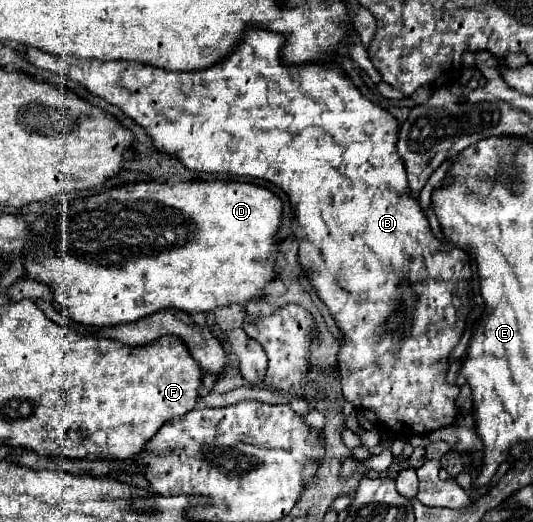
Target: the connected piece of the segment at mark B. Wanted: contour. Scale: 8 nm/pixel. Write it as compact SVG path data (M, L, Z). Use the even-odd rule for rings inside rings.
M250 29L244 35L244 41L236 47L236 51L226 57L224 61L220 61L214 67L202 69L202 71L194 71L194 73L176 73L176 71L164 71L152 65L144 65L138 61L98 61L98 59L76 59L76 57L60 57L60 55L50 55L44 51L38 51L34 47L20 47L18 51L22 53L24 59L28 59L30 63L34 63L40 69L46 71L54 71L58 75L66 75L78 83L82 83L92 95L102 97L104 101L108 101L110 105L116 105L118 109L122 109L122 113L130 119L134 119L140 127L146 129L148 137L152 139L152 145L156 147L156 151L176 157L182 161L184 167L192 169L192 171L204 171L204 173L232 173L232 175L254 175L258 179L270 181L274 185L278 185L290 199L290 205L294 209L294 225L292 225L292 233L298 241L298 263L300 267L306 271L306 277L310 279L312 287L316 289L318 297L326 303L330 315L334 317L338 329L342 331L342 347L338 351L338 371L340 371L340 383L342 383L342 395L346 401L350 401L354 405L354 409L370 409L376 413L376 427L386 429L386 431L402 431L402 433L412 433L412 435L430 435L432 431L444 429L448 427L454 419L456 419L456 399L460 393L460 387L456 383L448 383L446 381L446 363L456 347L456 343L462 337L464 331L464 323L466 317L472 309L472 301L468 301L466 291L470 291L470 279L472 279L472 269L470 269L470 261L466 253L458 253L458 247L448 247L448 243L436 241L434 243L434 234L430 224L427 221L425 213L420 209L418 199L412 197L410 185L408 185L408 177L406 177L406 167L404 161L400 159L398 151L396 151L396 143L398 143L398 121L390 115L390 112L372 101L364 103L364 111L360 111L360 91L352 85L352 81L342 75L342 71L334 65L304 65L304 67L286 67L280 63L280 47L284 45L284 35L280 33L272 33L266 29ZM402 283L408 283L412 287L414 293L414 309L412 309L412 327L408 331L408 335L404 333L404 317L406 317L406 303L404 303L404 291L402 291ZM446 307L456 309L458 313L458 321L454 327L448 327L446 319L444 319L444 309ZM400 315L402 321L398 325L396 331L388 329L388 321Z

